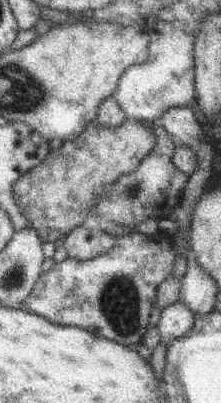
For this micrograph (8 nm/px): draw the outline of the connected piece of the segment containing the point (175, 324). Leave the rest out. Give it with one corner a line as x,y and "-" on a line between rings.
179,301
161,309
156,323
160,342
167,346
183,336
193,326
194,317
195,315

